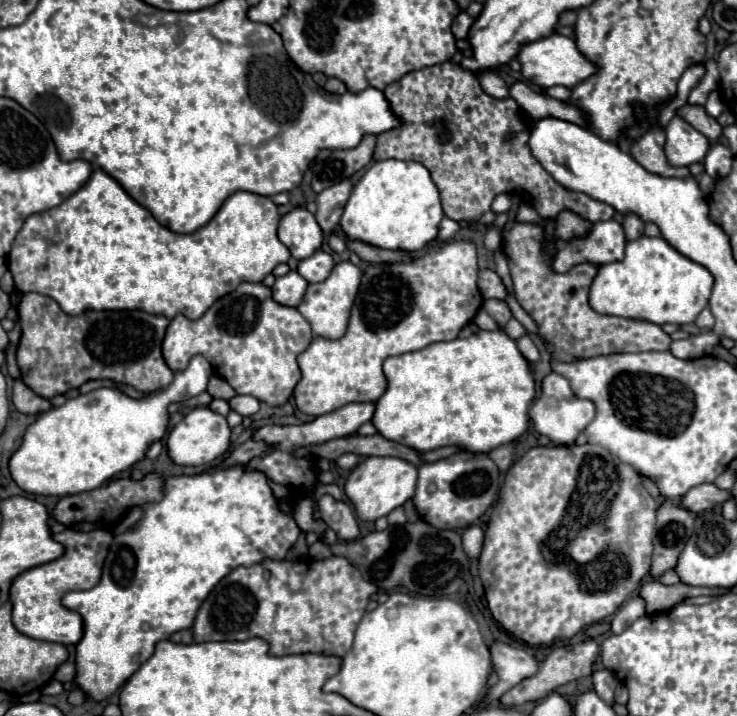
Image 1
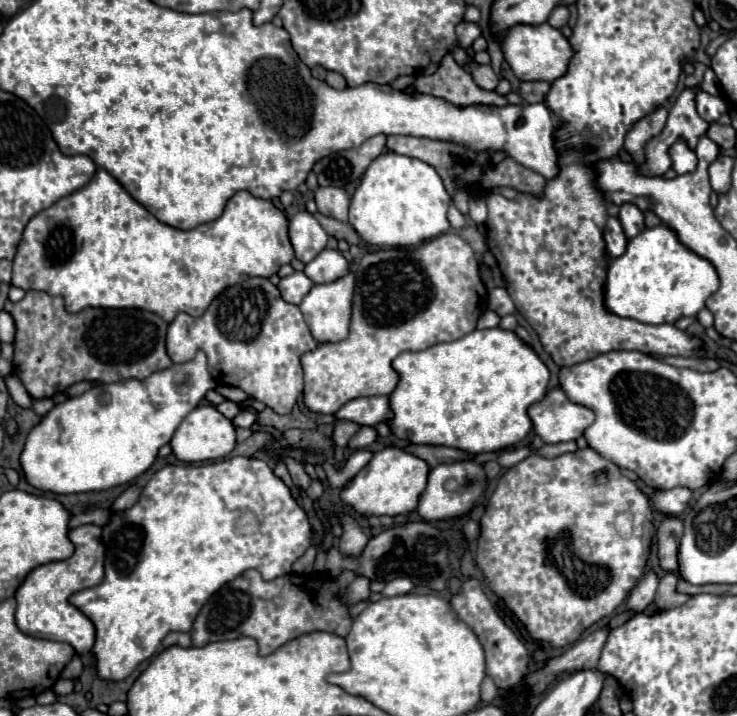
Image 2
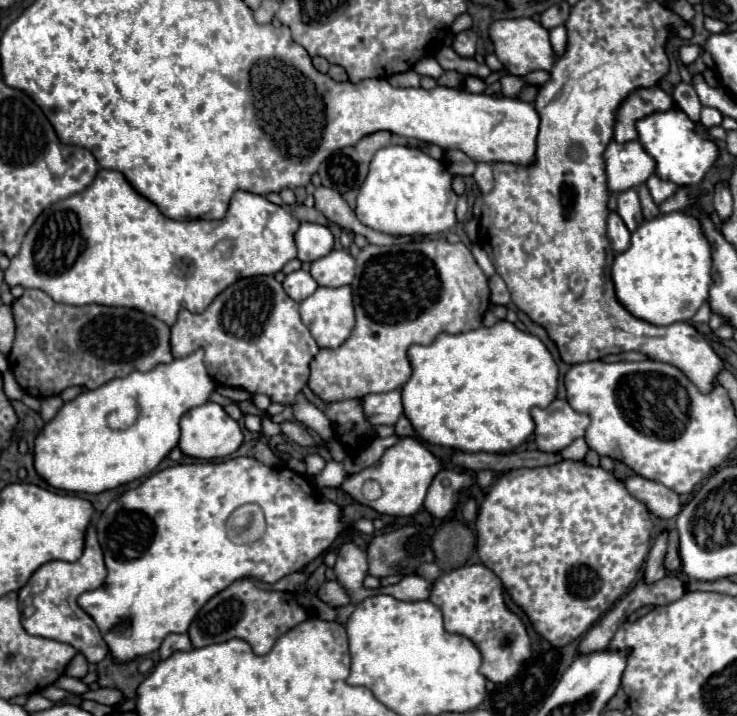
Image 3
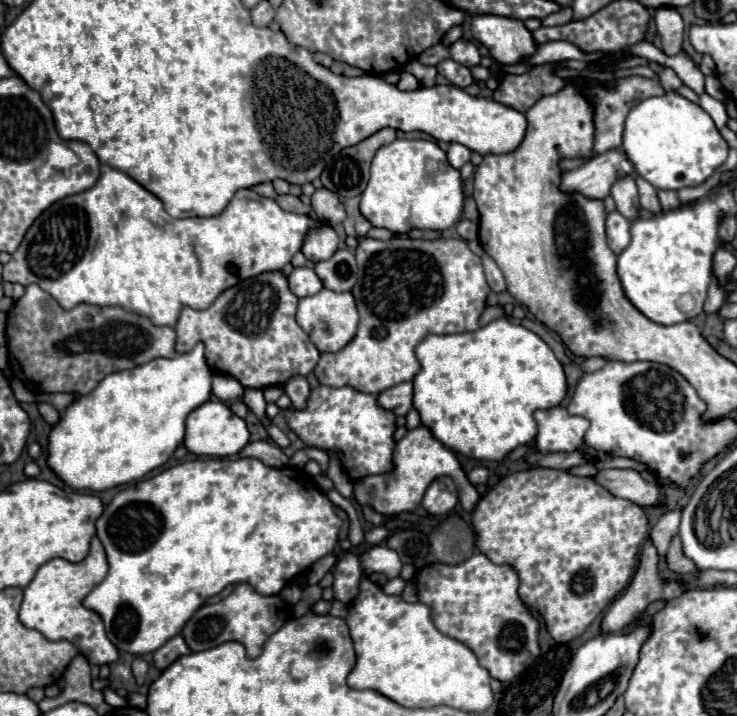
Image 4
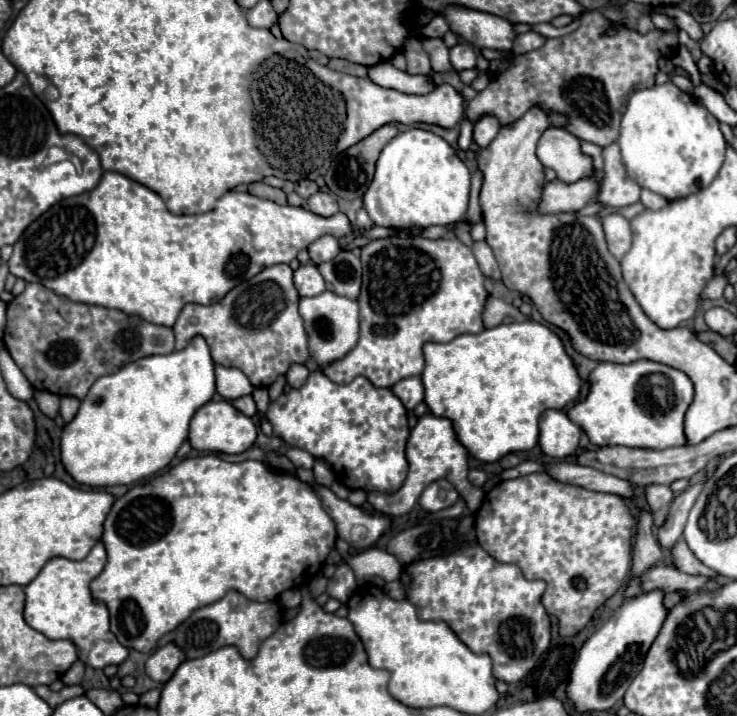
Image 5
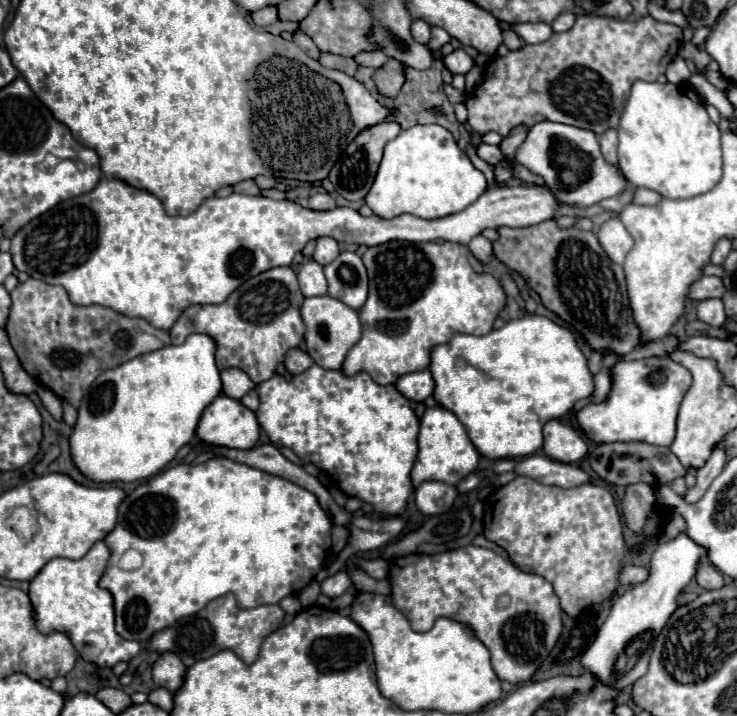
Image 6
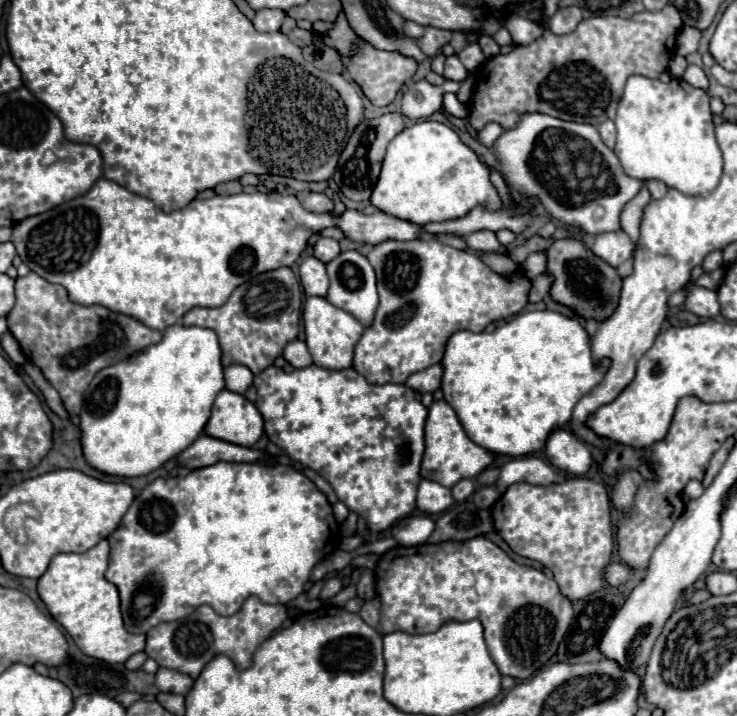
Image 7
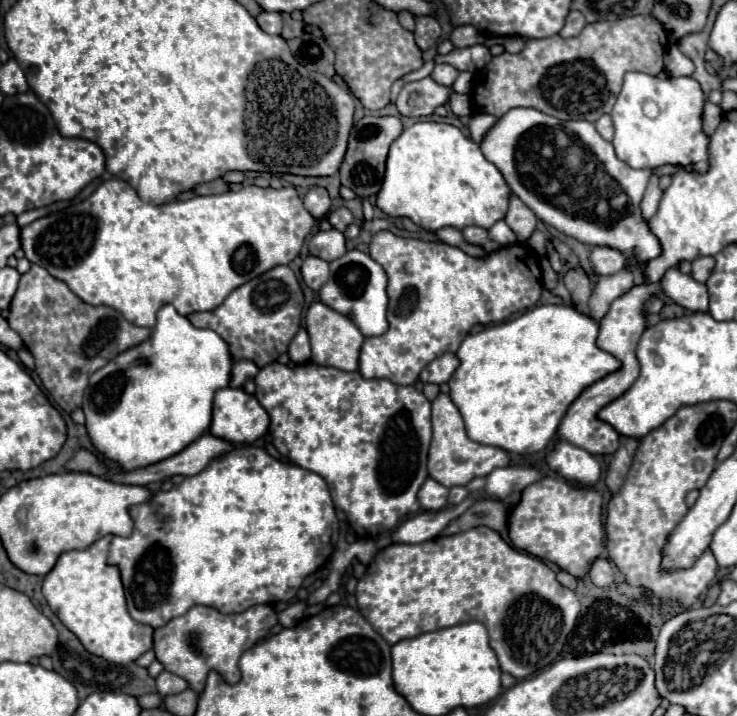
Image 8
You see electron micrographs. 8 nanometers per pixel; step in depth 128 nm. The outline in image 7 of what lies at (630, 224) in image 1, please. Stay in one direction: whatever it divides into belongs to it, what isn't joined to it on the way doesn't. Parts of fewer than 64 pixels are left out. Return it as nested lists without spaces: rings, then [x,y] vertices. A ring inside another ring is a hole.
[[[606,120],[598,126],[598,132],[604,140],[604,144],[608,144],[610,148],[614,148],[614,140],[616,140],[616,128],[614,128],[614,122],[612,120]]]

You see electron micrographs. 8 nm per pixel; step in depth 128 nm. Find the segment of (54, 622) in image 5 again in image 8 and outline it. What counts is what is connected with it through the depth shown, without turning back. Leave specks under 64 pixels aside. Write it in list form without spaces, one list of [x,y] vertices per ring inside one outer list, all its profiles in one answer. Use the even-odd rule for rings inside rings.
[[[102,536],[86,550],[64,552],[56,566],[46,574],[42,594],[50,610],[62,620],[62,624],[74,632],[84,648],[94,656],[100,656],[112,664],[130,664],[152,648],[154,630],[146,624],[132,620],[126,608],[124,586],[118,566],[108,564],[108,544],[112,536]]]

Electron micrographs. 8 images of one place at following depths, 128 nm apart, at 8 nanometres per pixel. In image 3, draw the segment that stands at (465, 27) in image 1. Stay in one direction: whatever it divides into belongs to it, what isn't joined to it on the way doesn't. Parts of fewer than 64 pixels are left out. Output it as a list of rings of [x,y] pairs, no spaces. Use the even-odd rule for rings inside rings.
[[[464,30],[460,34],[456,34],[452,48],[458,56],[462,58],[472,58],[476,54],[476,34],[472,30]]]

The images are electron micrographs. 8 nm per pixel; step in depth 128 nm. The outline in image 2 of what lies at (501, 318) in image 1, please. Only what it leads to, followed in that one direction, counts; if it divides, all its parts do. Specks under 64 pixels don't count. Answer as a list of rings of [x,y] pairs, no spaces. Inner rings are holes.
[[[496,286],[496,288],[492,288],[488,292],[488,308],[494,310],[498,316],[506,316],[506,314],[514,314],[516,312],[514,302],[508,296],[506,288],[500,288],[500,286]]]

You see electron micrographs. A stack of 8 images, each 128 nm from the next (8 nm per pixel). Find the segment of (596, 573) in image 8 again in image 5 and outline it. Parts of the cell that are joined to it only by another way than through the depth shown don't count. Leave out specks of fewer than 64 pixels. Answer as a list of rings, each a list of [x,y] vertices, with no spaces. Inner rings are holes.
[[[652,566],[650,570],[646,570],[642,576],[640,576],[640,586],[648,592],[648,590],[654,590],[654,588],[664,588],[666,592],[698,592],[702,590],[704,586],[708,584],[706,578],[702,576],[688,576],[684,572],[680,572],[678,568],[674,566]]]

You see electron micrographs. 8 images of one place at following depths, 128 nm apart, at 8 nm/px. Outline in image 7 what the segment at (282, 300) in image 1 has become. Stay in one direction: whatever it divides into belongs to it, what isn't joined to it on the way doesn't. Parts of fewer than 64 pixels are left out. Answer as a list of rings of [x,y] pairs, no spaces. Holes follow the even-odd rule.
[[[314,256],[304,258],[300,264],[300,282],[306,290],[306,296],[326,296],[328,292],[328,274],[326,264]]]

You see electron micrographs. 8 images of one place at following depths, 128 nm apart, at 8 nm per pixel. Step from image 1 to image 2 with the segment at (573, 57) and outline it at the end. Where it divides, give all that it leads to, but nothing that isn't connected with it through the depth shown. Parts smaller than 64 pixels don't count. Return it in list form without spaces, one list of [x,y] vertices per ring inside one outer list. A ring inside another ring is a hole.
[[[548,22],[544,24],[516,24],[506,30],[502,40],[502,54],[510,64],[512,72],[520,80],[544,80],[552,82],[564,74],[564,64],[568,64],[568,56],[572,50],[568,48],[568,40],[562,36],[560,30],[552,28]]]

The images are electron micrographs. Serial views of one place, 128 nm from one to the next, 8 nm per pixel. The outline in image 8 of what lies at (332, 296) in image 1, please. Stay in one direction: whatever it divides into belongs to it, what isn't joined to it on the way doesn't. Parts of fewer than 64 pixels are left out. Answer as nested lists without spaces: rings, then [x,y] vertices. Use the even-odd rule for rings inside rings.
[[[314,302],[306,312],[306,330],[310,334],[312,344],[312,362],[320,366],[332,366],[344,372],[358,370],[358,356],[364,336],[360,334],[360,330],[354,326],[352,320],[348,320],[346,316],[338,314],[336,310],[328,308],[322,302]]]

